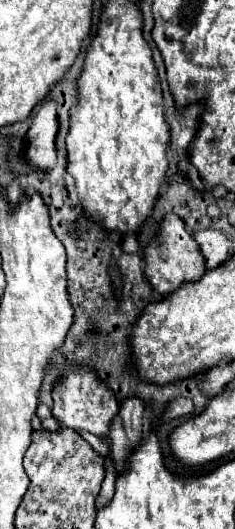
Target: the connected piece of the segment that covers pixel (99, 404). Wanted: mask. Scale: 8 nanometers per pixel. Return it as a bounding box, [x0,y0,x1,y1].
[53,369,119,443]

